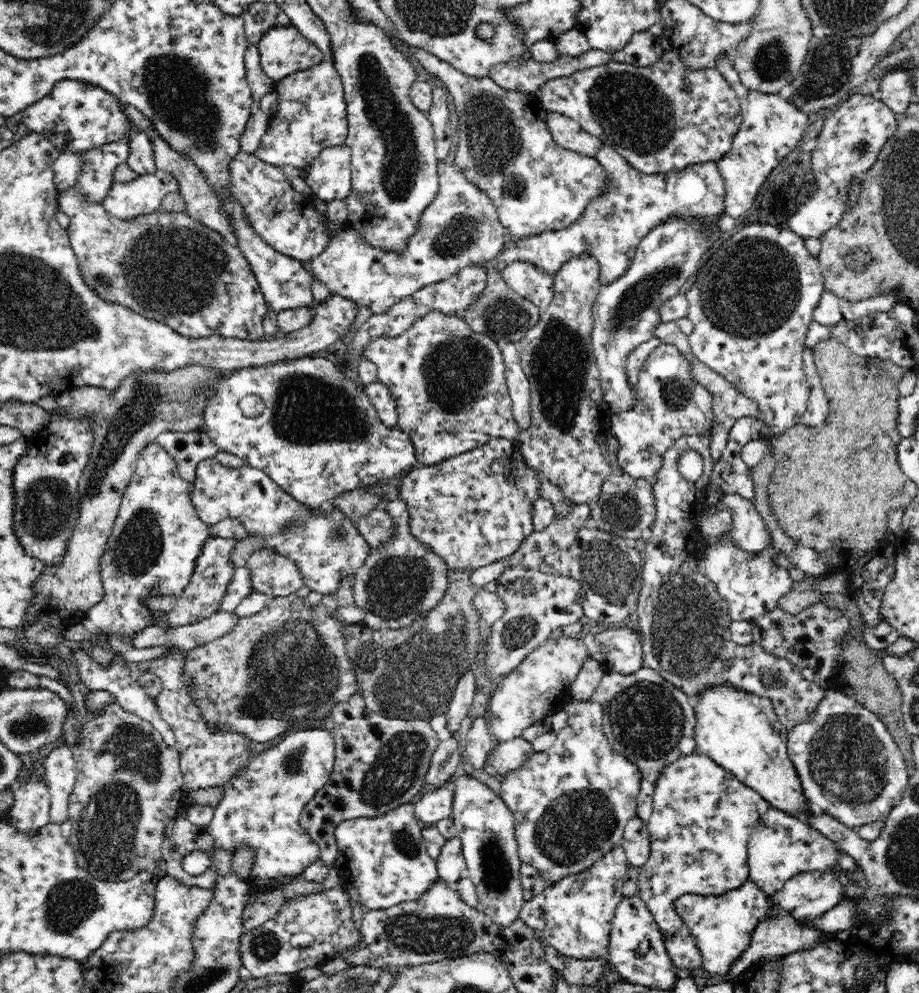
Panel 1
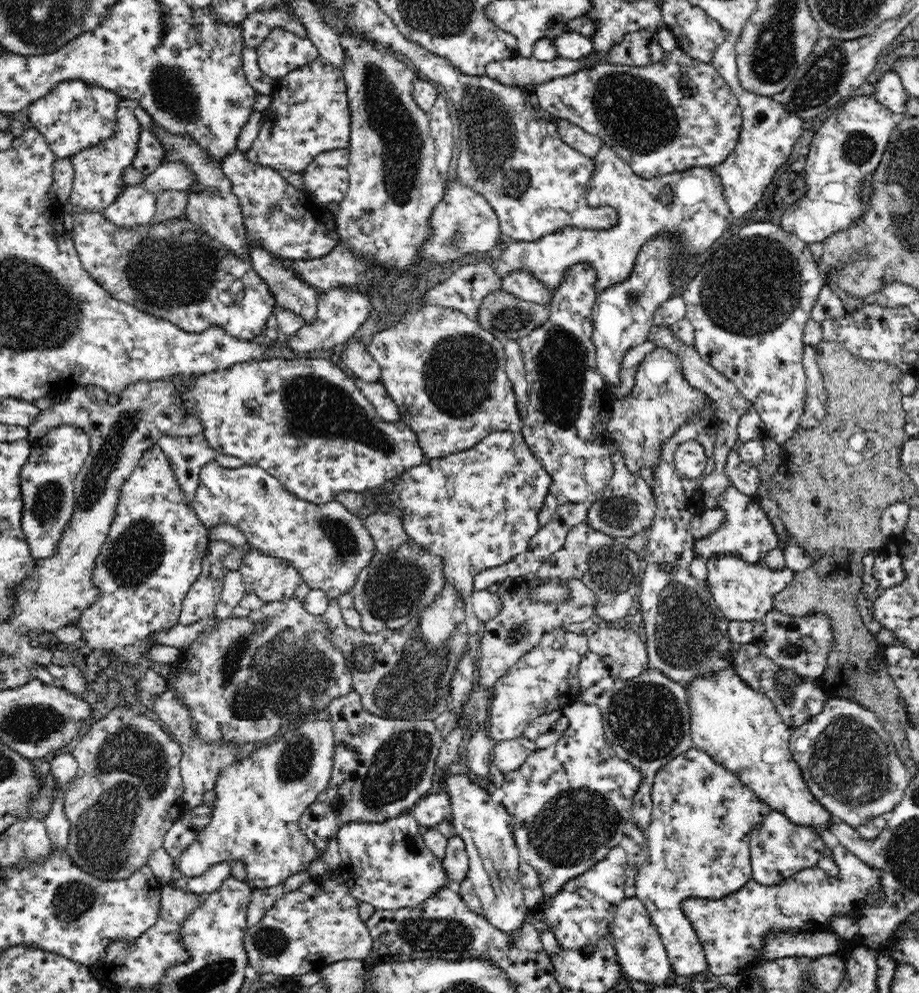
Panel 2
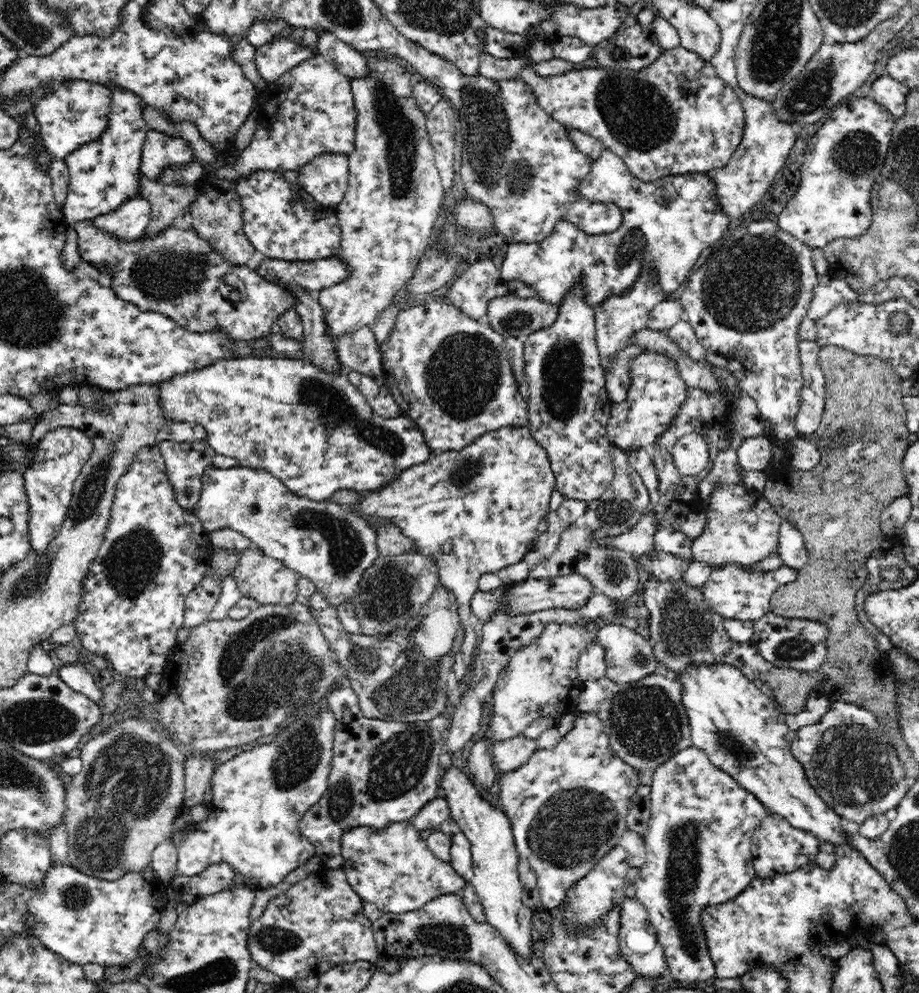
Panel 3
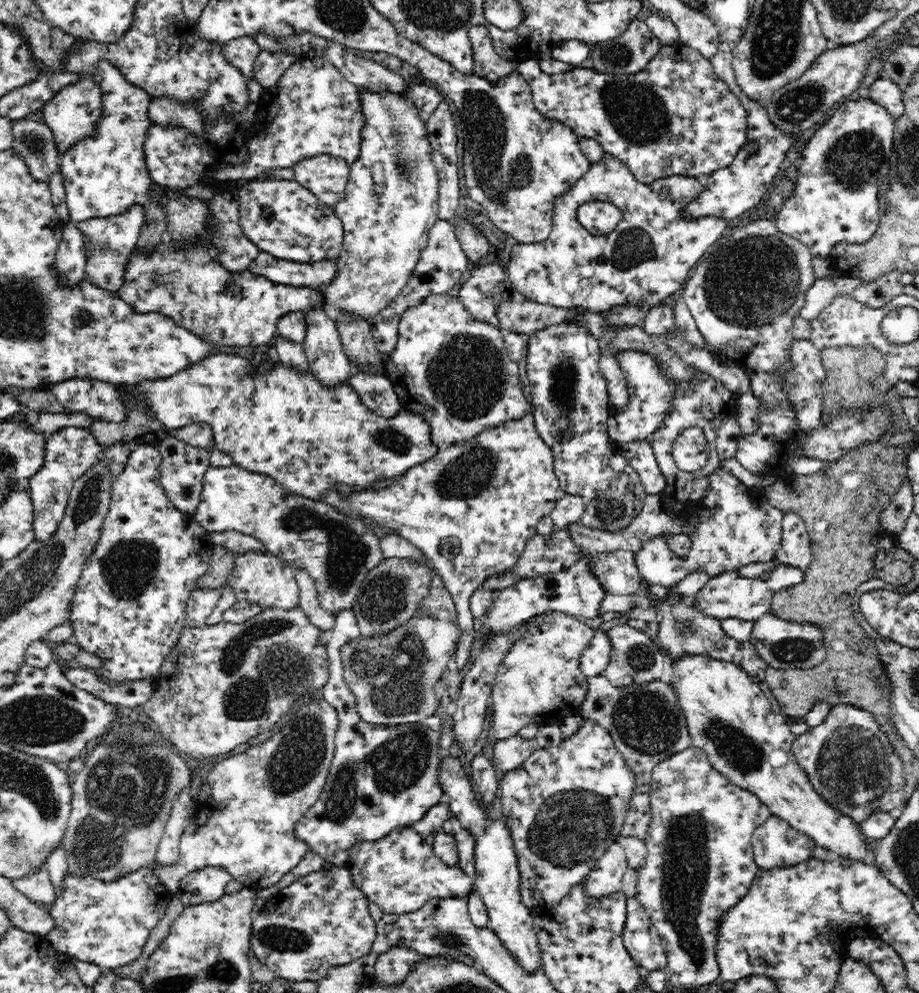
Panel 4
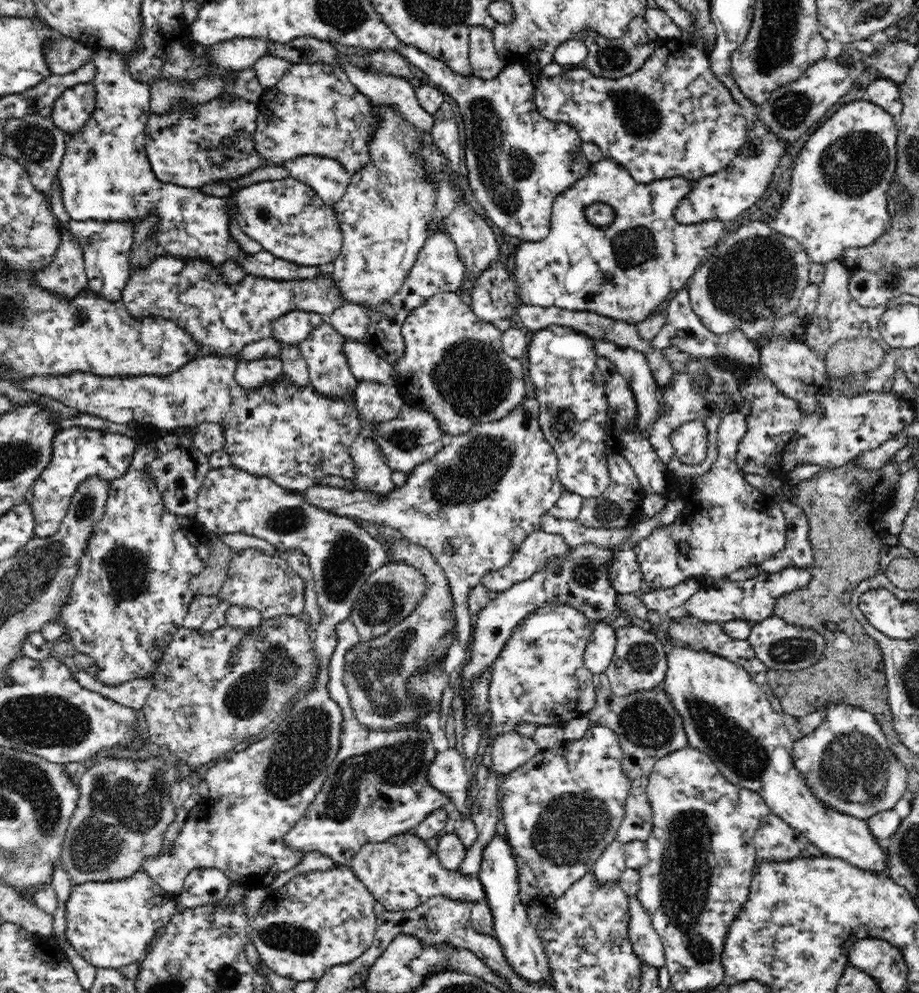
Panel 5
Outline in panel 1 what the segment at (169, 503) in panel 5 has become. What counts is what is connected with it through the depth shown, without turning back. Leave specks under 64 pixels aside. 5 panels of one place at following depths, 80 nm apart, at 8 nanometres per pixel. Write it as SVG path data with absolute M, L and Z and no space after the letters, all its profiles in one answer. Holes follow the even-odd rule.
M202 428L191 432L166 432L156 442L172 455L179 475L187 480L190 490L198 462L213 458L218 452L218 447L212 443L210 436L202 431Z

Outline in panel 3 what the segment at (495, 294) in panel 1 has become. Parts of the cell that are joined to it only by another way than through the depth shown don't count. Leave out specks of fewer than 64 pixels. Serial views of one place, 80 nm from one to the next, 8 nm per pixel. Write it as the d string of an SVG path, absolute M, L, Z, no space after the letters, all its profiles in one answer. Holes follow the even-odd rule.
M502 294L488 300L485 322L504 337L519 338L548 328L558 316L558 306L542 302L538 298L522 299Z

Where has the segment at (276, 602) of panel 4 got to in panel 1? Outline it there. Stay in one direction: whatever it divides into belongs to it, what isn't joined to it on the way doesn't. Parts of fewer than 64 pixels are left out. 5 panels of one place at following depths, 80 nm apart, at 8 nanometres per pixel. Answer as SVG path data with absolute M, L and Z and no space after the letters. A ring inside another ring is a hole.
M272 548L254 550L244 565L252 575L253 588L269 598L288 596L305 585L298 567Z

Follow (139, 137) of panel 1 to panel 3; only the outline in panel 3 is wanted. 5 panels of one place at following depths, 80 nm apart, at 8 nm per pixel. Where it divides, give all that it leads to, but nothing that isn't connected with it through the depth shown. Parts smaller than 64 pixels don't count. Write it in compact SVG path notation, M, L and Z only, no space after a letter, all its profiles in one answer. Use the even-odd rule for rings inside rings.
M149 129L142 146L140 172L154 180L161 176L162 168L172 165L197 163L194 152L186 140Z

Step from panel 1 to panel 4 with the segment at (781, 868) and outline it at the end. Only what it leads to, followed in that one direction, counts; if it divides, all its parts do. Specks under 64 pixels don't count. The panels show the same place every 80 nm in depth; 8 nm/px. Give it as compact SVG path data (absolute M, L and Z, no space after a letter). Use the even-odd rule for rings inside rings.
M776 815L767 818L753 832L753 854L760 872L814 859L814 841Z

